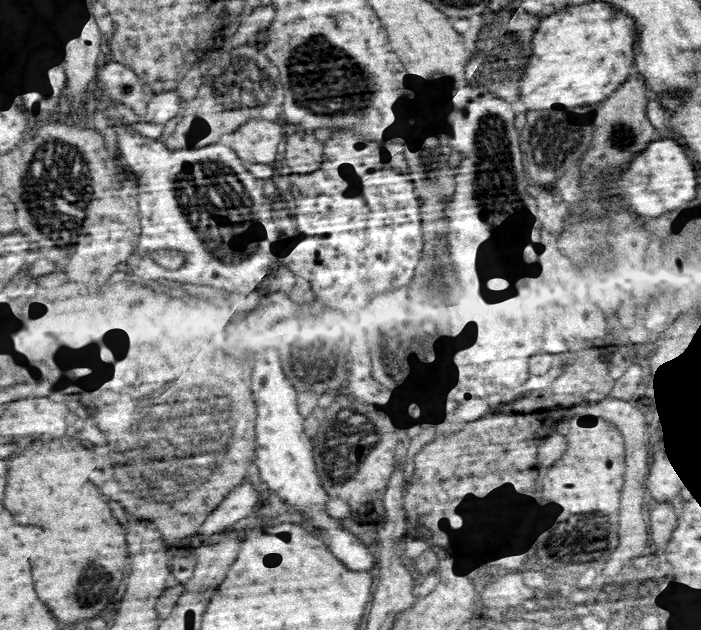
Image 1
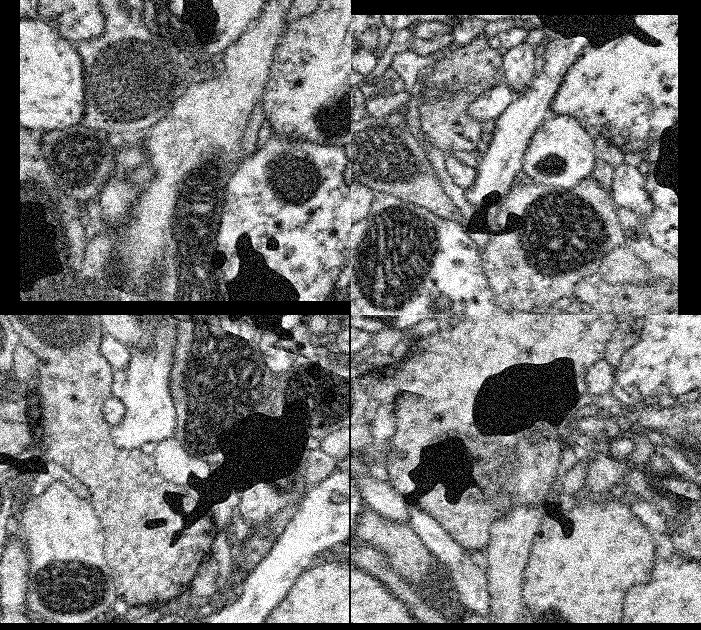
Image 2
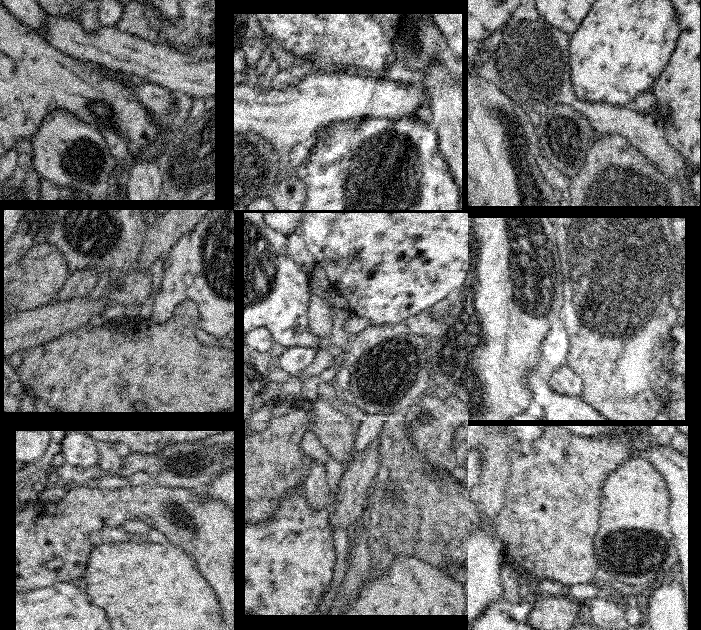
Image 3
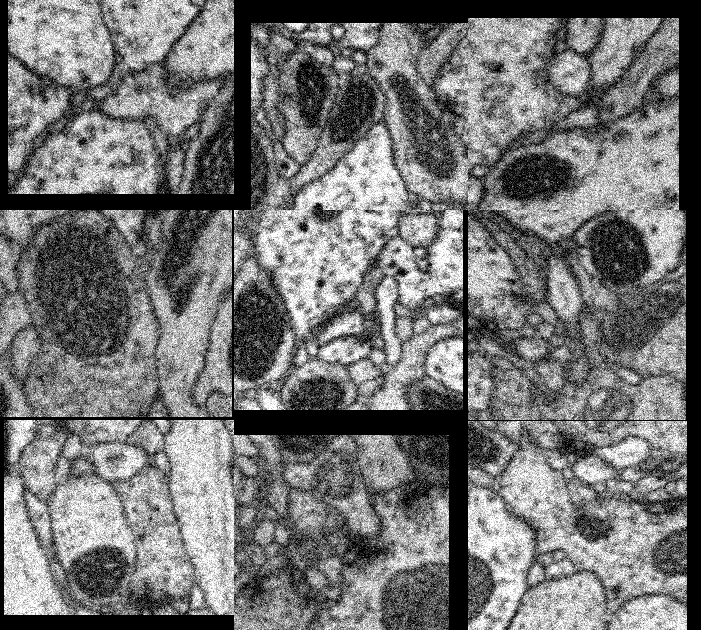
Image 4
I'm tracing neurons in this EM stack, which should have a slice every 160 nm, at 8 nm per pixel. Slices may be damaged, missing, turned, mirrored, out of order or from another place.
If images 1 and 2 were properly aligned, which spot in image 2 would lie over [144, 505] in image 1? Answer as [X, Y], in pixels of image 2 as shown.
[499, 525]

